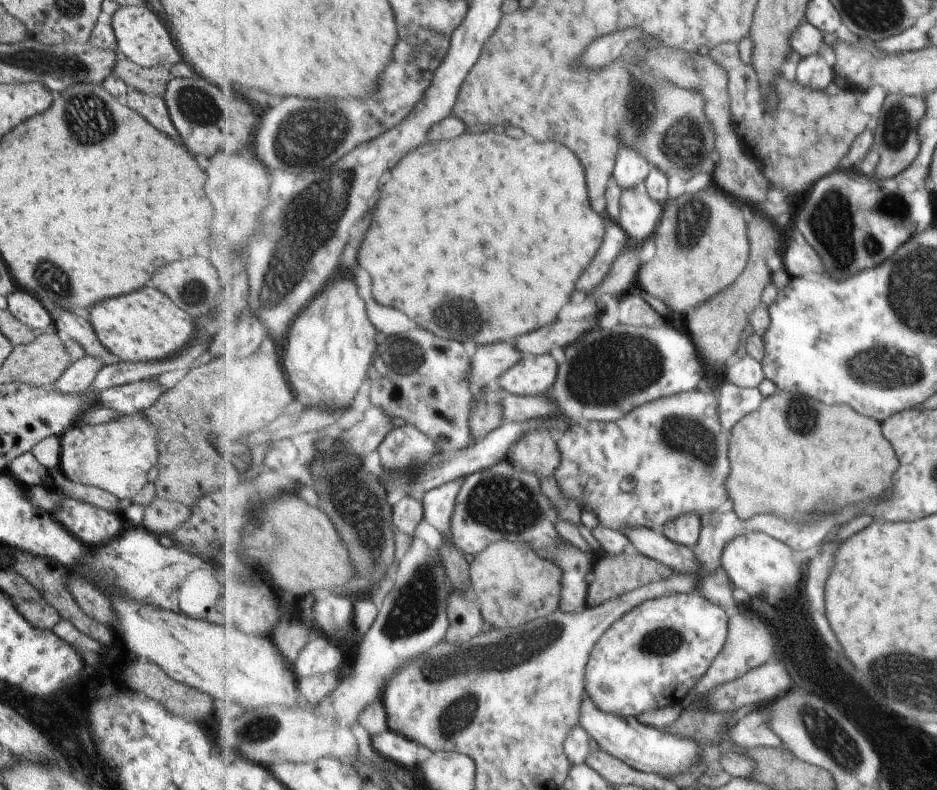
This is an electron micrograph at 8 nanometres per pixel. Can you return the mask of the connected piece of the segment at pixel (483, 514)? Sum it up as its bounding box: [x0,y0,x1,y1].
[453,459,594,612]

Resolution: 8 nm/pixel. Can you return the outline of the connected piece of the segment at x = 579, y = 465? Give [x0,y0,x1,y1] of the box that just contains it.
[555,380,731,532]

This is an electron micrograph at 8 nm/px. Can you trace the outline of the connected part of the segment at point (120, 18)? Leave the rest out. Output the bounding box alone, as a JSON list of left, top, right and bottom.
[109,3,183,68]

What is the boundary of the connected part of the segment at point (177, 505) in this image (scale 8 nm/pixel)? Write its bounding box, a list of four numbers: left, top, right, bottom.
[140,498,189,536]

